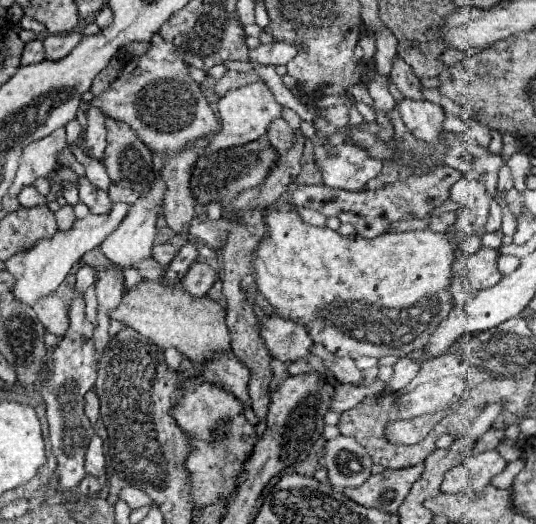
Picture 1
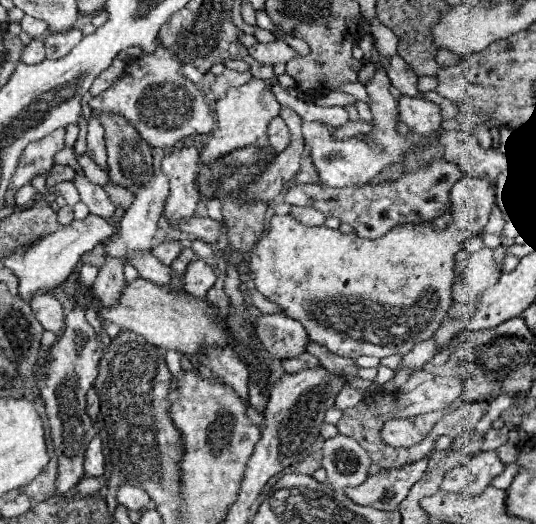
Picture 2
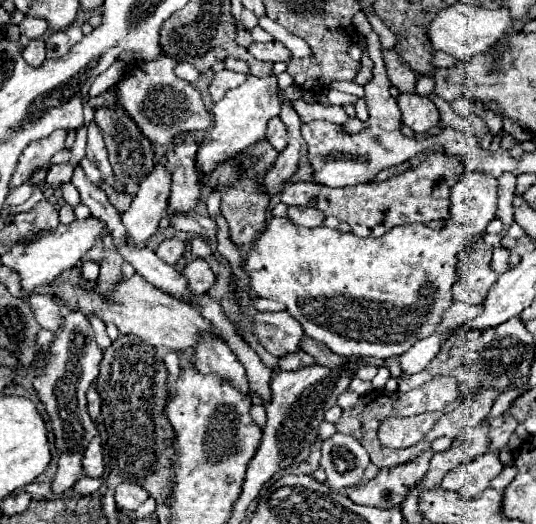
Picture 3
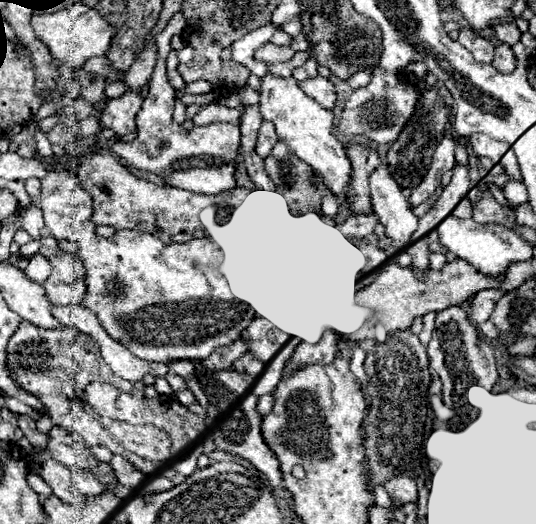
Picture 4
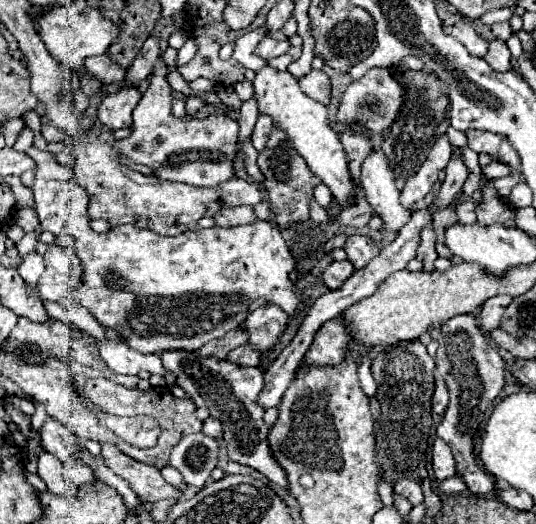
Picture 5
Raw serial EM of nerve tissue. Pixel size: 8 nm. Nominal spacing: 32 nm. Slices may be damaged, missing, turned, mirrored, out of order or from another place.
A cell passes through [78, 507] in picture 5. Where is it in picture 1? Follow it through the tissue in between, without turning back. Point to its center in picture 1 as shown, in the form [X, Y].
[494, 509]

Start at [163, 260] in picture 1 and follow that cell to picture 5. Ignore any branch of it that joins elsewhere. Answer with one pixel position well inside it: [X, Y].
[359, 251]

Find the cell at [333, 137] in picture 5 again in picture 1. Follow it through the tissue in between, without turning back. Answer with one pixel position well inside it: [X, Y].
[245, 114]

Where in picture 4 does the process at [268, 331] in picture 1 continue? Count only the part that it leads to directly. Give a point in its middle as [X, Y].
[266, 338]

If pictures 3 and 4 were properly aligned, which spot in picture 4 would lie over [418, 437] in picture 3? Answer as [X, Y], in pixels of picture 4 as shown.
[126, 446]

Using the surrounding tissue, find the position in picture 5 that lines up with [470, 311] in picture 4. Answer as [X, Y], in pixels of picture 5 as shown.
[477, 318]

